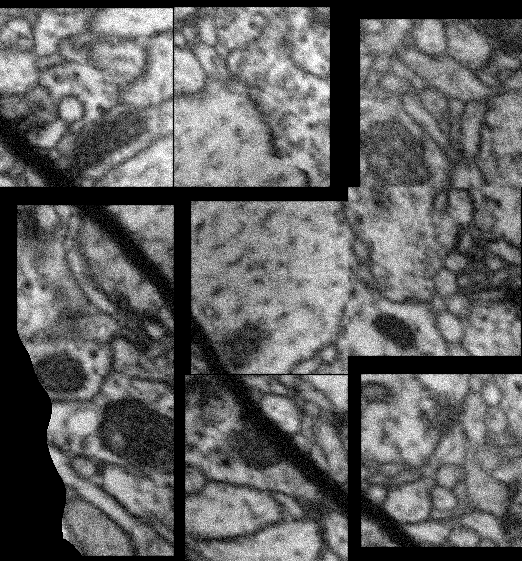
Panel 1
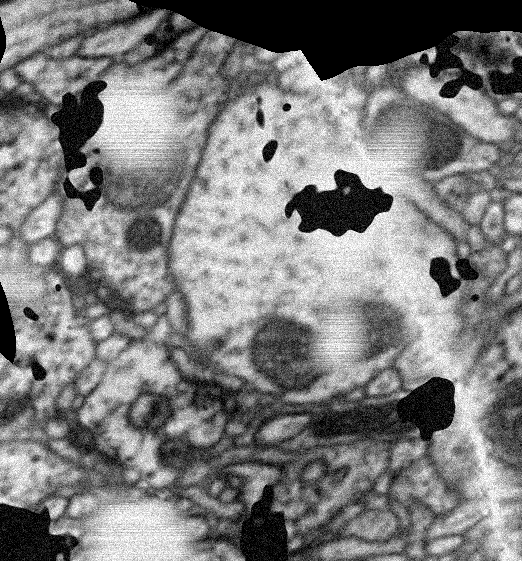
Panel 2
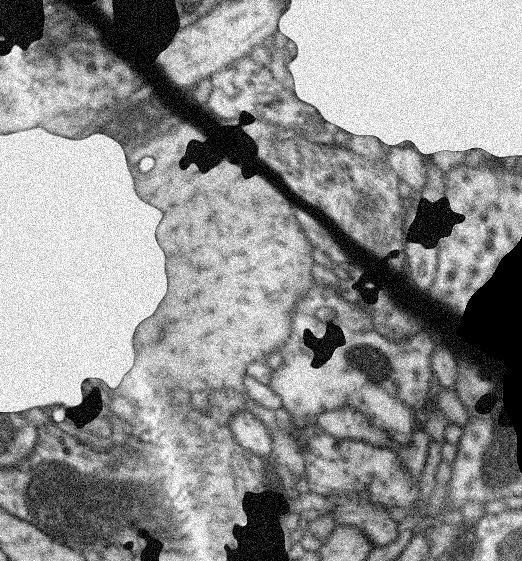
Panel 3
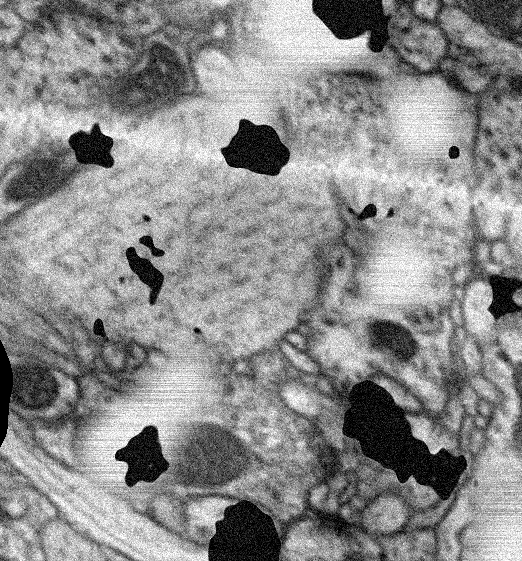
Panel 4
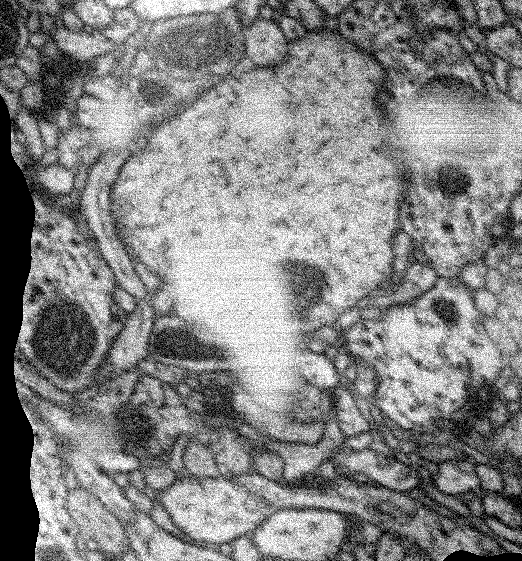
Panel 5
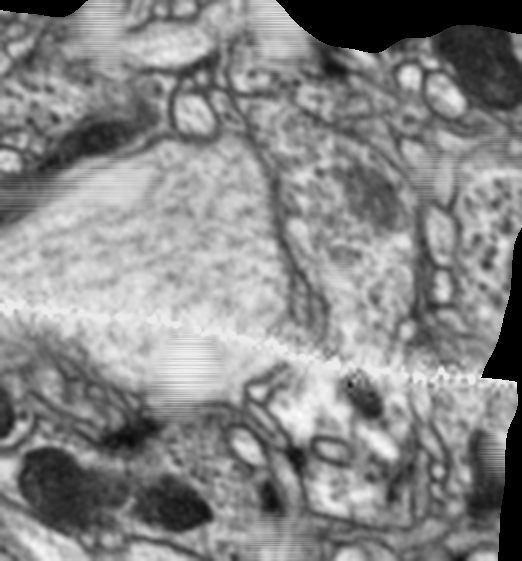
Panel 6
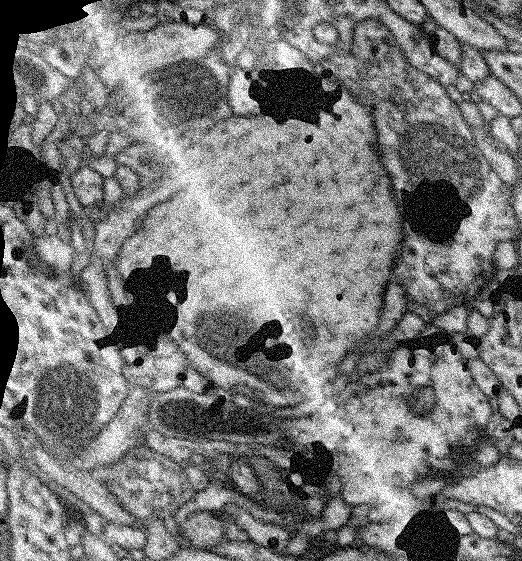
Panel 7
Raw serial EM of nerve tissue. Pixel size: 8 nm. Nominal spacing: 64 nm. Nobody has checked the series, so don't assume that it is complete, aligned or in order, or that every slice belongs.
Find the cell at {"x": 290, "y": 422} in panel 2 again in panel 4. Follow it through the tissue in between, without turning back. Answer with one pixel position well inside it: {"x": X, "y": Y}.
{"x": 305, "y": 400}

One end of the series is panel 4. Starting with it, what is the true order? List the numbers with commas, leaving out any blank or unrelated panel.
4, 3, 6, 1, 5, 7, 2

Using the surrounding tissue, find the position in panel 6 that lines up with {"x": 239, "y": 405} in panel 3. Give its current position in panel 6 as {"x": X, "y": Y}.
{"x": 239, "y": 422}

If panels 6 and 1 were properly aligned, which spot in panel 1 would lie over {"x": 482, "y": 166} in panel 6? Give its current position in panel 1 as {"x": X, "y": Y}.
{"x": 508, "y": 115}

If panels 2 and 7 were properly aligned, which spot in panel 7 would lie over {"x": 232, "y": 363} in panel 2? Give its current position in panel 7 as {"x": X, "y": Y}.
{"x": 341, "y": 349}

